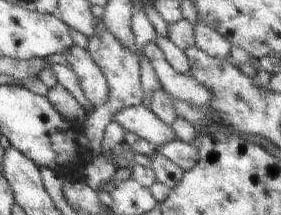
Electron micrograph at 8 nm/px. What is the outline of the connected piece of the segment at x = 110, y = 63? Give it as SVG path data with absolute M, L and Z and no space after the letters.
M108 16L98 20L94 35L88 40L85 49L98 66L98 69L104 74L108 86L108 101L98 106L91 113L87 113L83 130L91 132L91 142L93 146L101 146L105 127L114 120L114 114L124 108L136 107L142 104L143 89L140 81L140 64L134 53L127 47L124 47L104 25Z

